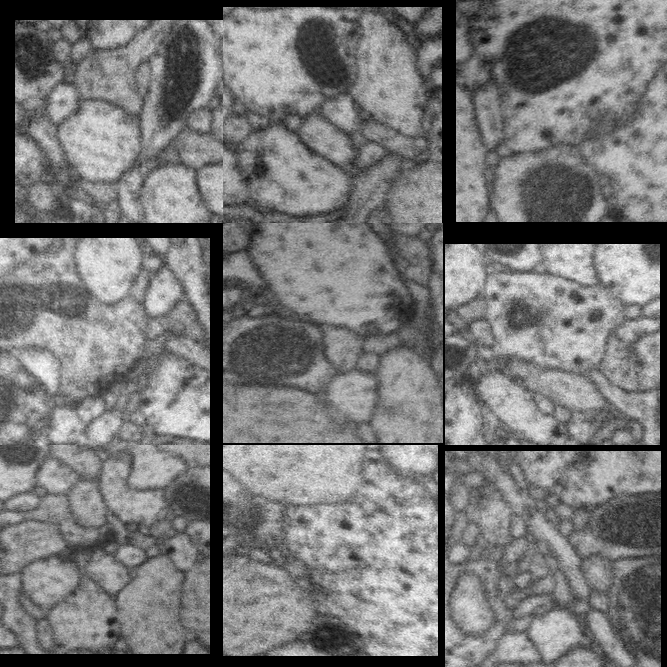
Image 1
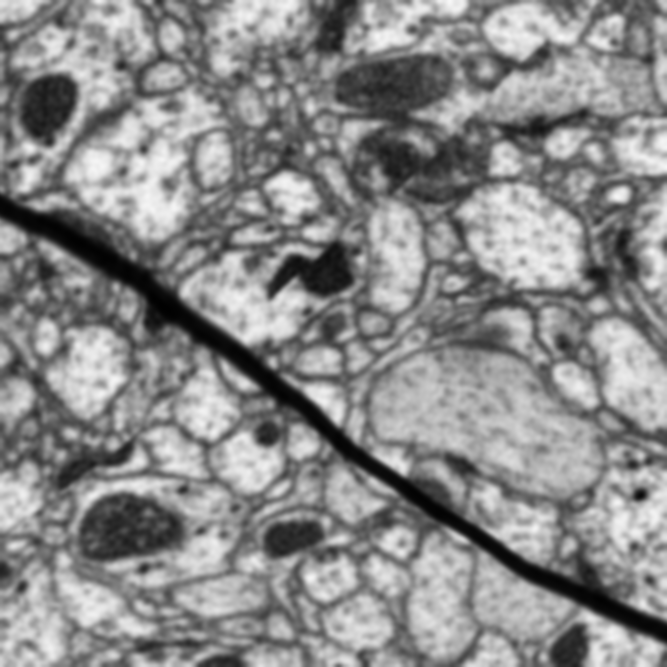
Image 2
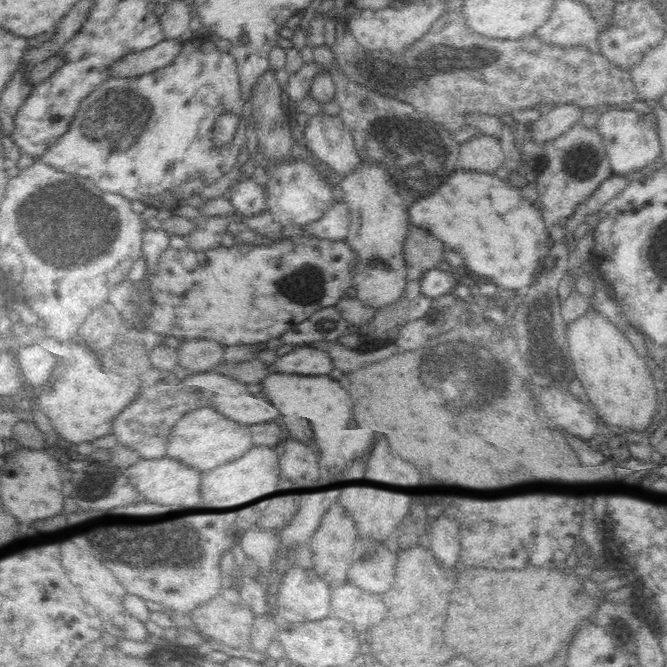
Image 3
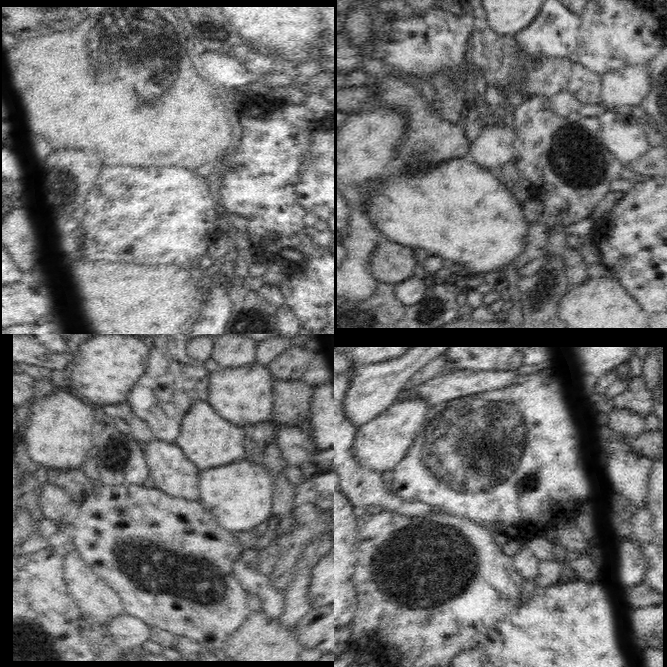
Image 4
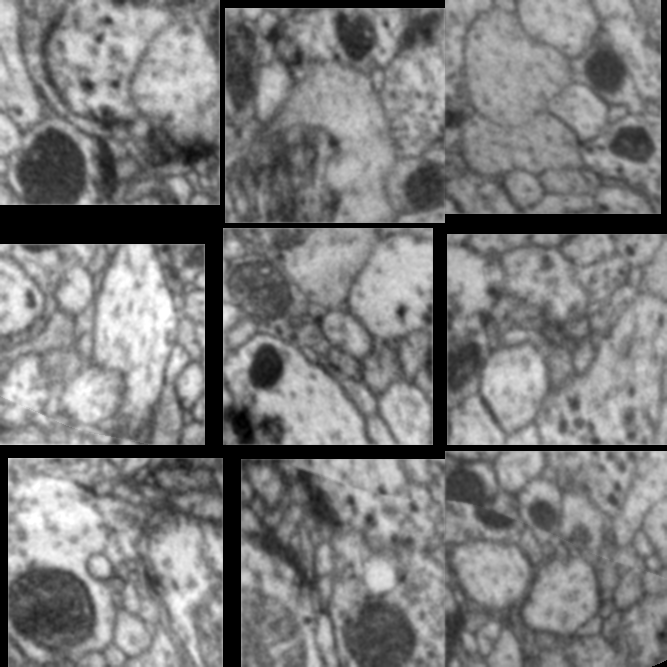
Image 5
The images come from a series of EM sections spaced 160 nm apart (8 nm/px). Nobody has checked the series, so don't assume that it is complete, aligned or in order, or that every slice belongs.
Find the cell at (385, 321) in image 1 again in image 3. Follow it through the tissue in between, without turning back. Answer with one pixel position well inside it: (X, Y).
(499, 235)

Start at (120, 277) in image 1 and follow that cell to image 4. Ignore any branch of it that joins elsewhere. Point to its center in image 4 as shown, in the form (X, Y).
(508, 1)

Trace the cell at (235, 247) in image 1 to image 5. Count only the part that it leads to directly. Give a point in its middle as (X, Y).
(200, 305)

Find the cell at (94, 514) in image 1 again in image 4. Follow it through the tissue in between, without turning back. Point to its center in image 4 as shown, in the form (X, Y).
(22, 232)

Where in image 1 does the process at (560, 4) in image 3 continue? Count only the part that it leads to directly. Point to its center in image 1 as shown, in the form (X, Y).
(165, 289)

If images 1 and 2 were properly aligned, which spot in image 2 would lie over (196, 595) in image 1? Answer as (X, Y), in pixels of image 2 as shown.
(489, 581)

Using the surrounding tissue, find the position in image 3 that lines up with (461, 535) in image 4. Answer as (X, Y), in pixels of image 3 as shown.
(96, 203)

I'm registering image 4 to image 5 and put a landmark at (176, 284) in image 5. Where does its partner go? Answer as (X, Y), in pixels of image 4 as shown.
(423, 256)

